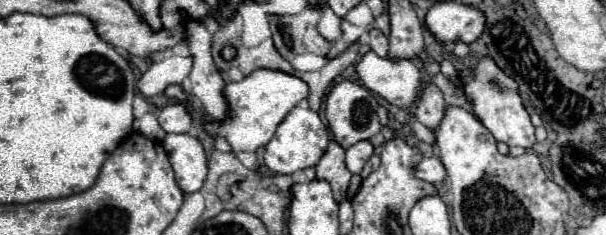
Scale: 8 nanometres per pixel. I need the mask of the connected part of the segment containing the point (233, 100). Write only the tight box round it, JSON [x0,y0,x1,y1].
[206,69,308,153]

